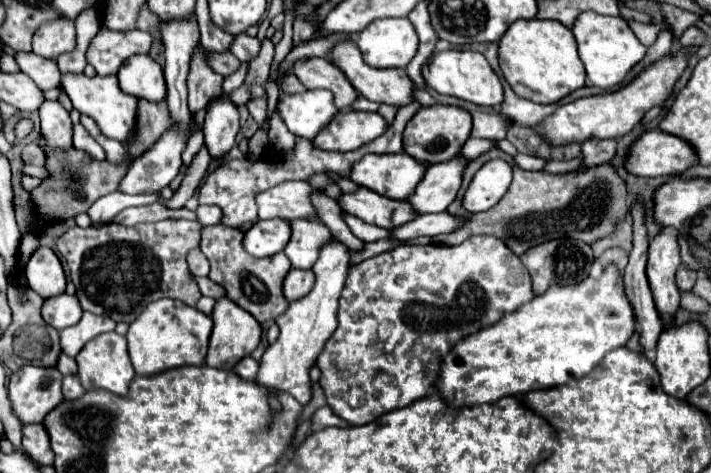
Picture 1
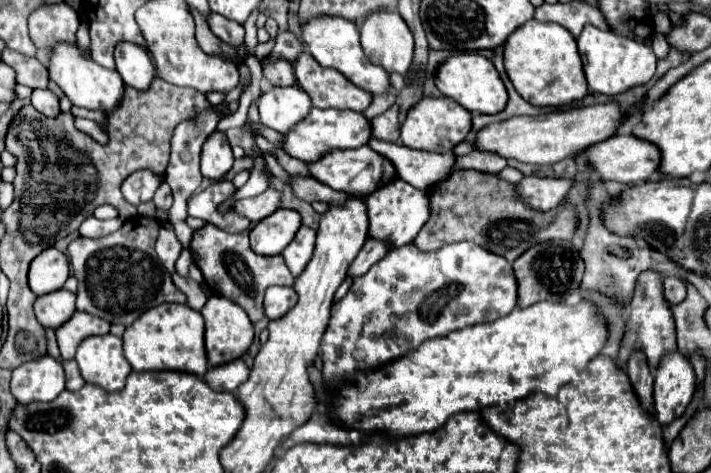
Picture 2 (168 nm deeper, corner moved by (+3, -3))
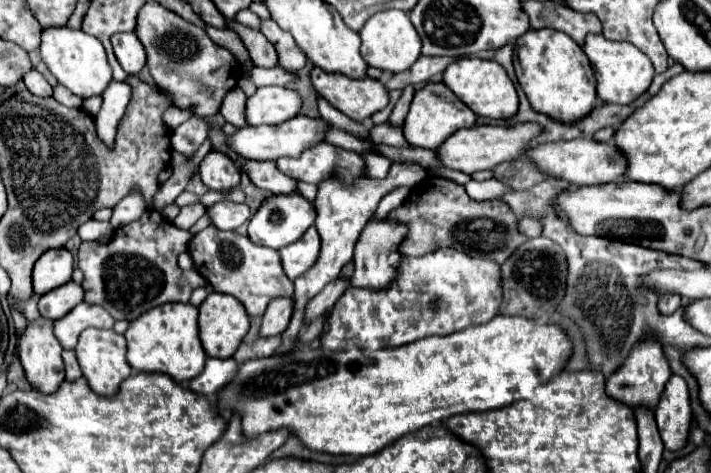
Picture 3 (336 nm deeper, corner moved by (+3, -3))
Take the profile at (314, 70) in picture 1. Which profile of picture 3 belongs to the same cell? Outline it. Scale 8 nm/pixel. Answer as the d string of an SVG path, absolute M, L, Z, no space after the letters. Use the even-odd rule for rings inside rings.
M318 67L310 75L314 91L358 123L384 109L390 101L384 83L372 77L350 79L346 75L330 75Z

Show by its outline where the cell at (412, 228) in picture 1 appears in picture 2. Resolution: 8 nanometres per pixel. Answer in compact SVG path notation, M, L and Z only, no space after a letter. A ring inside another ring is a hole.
M368 239L364 243L364 247L360 249L358 257L354 259L354 263L350 265L348 269L348 275L352 277L358 277L362 273L366 273L374 263L378 263L384 255L386 255L386 243L374 243L374 239Z

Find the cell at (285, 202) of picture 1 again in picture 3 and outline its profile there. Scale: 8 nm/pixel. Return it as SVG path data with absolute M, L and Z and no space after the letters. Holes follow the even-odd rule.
M218 201L206 209L206 215L214 227L232 231L232 229L238 229L250 217L250 209L246 203Z

